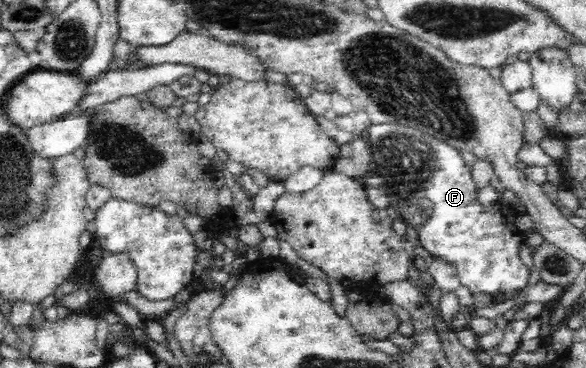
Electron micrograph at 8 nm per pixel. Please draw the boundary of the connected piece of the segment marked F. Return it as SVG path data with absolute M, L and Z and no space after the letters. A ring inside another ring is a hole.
M385 123L385 124L373 124L368 127L368 132L369 132L369 143L371 143L371 148L372 148L372 160L375 162L375 170L371 173L372 175L381 175L381 177L384 178L384 183L381 184L380 187L377 188L382 188L385 193L389 196L390 202L393 207L399 200L409 200L412 198L419 198L419 197L426 197L429 198L433 203L434 203L434 209L432 215L428 218L427 221L425 221L420 227L418 227L418 233L419 233L419 241L421 243L421 246L433 256L435 260L440 260L441 262L446 262L449 266L452 266L455 269L457 278L460 280L461 286L464 286L469 290L469 292L472 292L473 294L477 294L477 292L485 292L485 294L490 294L490 295L499 295L500 293L503 292L519 292L522 291L525 286L528 284L528 279L530 277L530 271L529 268L525 265L523 261L521 261L521 255L519 255L519 248L523 246L523 242L525 241L525 232L521 231L521 229L516 225L516 218L518 217L519 213L517 212L515 206L505 206L505 205L500 205L500 206L490 206L490 207L484 207L479 203L479 200L477 199L477 183L475 183L475 180L473 180L473 175L472 175L472 166L469 166L469 164L465 164L465 160L461 158L461 150L459 150L456 146L451 145L451 143L443 141L443 139L435 137L435 135L430 135L430 134L425 134L425 131L421 131L419 129L410 127L410 126L405 126L405 125L398 125L398 124L393 124L393 123Z

